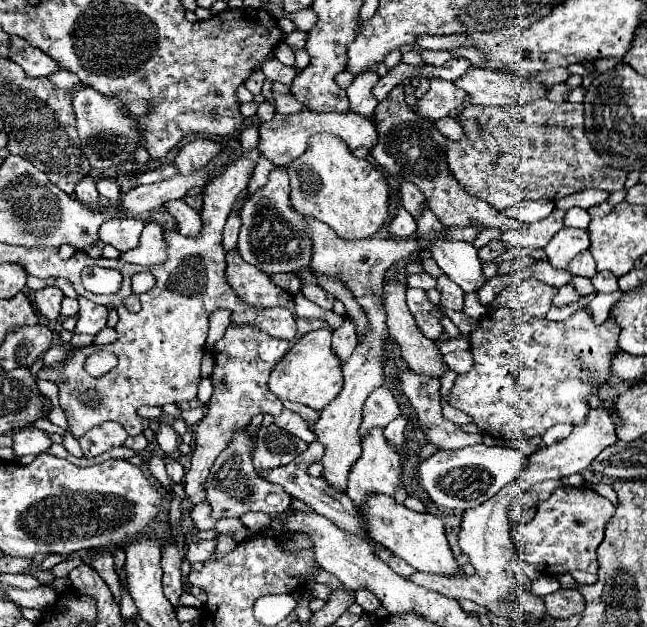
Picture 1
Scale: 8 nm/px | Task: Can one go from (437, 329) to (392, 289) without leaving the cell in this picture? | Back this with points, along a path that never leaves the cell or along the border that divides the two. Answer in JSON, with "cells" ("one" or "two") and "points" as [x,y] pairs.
{"cells":"two","points":[[408,288],[406,290],[406,302],[409,311],[411,311],[412,316],[415,318],[417,327],[421,329],[425,337],[436,341]]}

